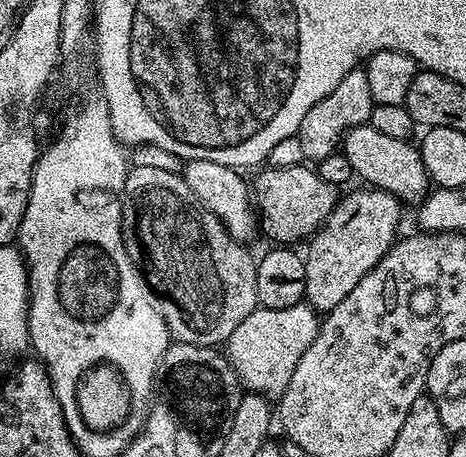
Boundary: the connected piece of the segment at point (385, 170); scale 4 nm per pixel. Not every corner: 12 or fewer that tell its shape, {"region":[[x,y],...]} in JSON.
{"region":[[361,124],[343,151],[366,185],[420,202],[431,179],[409,140]]}

